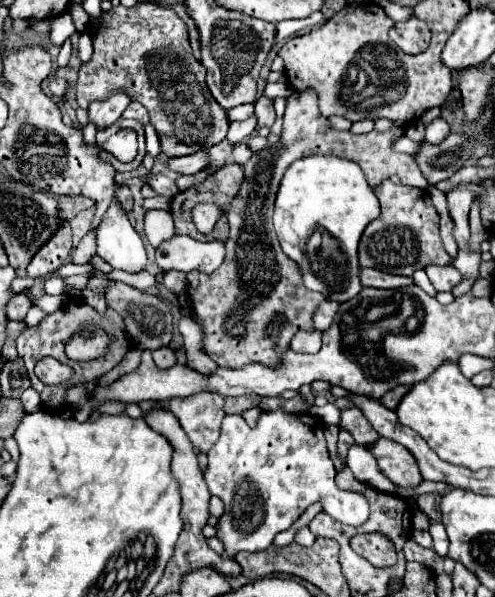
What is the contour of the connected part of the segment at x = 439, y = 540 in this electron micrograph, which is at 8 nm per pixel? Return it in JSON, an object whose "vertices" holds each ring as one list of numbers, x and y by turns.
{"vertices":[[431,524,429,526,429,534,433,536,433,550,439,556,447,556,447,548,449,548,449,540,447,540,447,532,443,528,443,524]]}

